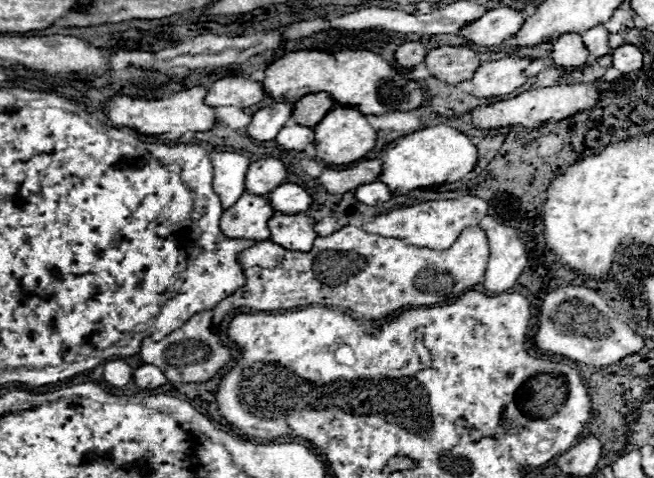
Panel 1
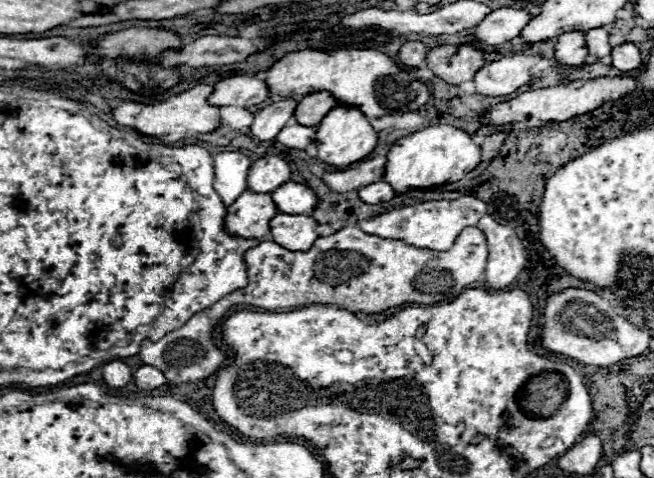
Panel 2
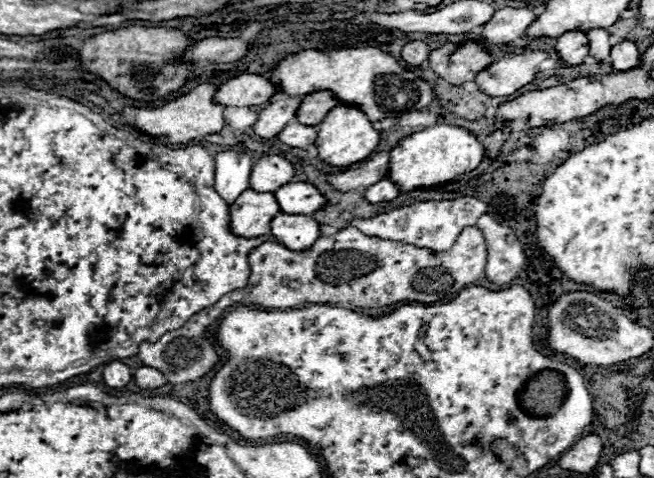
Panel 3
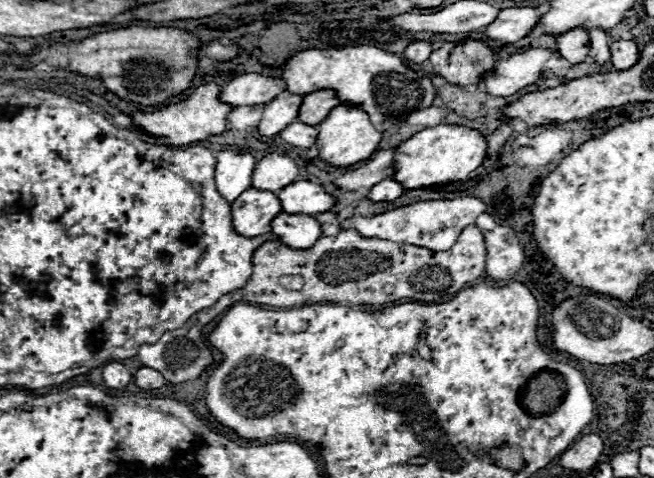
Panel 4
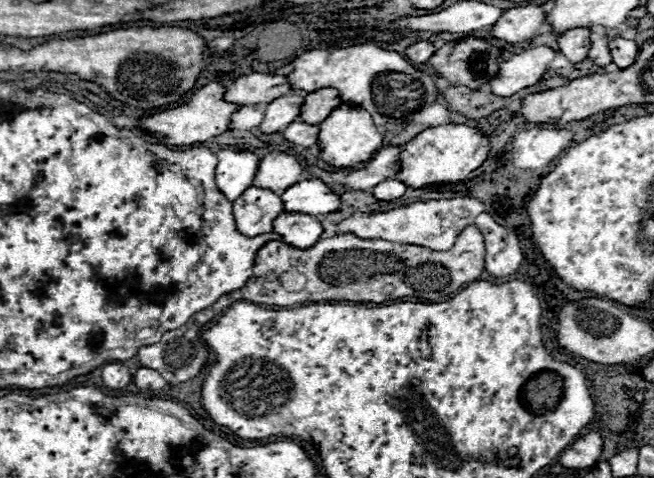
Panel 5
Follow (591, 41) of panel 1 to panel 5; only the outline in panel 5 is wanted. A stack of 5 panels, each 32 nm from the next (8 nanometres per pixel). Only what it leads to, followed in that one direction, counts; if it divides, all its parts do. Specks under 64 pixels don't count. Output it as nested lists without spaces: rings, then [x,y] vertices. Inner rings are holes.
[[[590,36],[592,40],[592,46],[590,46],[590,60],[596,64],[596,66],[608,66],[612,62],[610,58],[610,50],[608,50],[608,40],[604,36]]]

